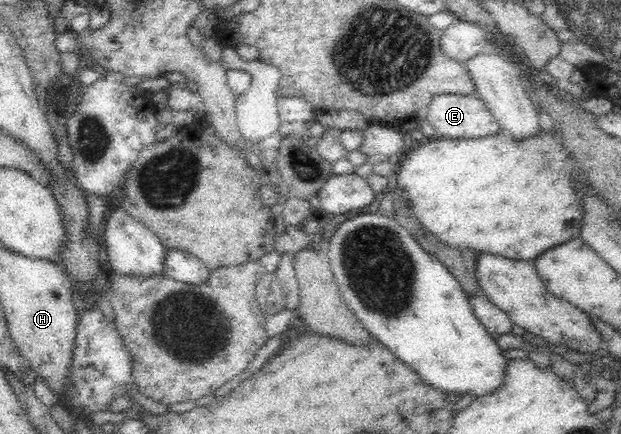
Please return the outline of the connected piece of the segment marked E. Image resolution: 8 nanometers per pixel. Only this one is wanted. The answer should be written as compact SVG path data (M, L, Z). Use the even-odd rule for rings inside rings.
M476 94L438 95L425 113L436 134L446 139L483 138L502 131L486 104Z

